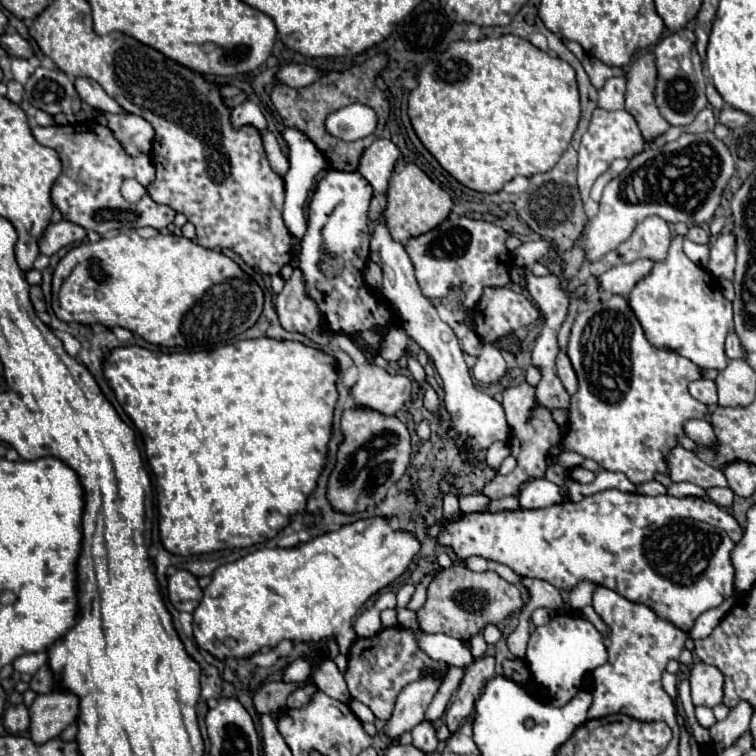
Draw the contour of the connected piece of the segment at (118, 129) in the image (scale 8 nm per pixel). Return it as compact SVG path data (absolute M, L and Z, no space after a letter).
M108 113L106 119L112 135L130 157L150 153L150 141L154 137L154 129L146 119L132 113L118 113L118 115Z

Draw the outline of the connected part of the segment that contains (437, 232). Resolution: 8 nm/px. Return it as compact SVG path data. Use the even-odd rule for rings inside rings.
M448 217L438 227L408 239L406 253L416 269L418 285L428 299L442 299L448 287L460 287L464 291L464 307L472 309L482 297L484 287L508 285L512 255L504 241L508 233L488 221L476 221L470 217Z

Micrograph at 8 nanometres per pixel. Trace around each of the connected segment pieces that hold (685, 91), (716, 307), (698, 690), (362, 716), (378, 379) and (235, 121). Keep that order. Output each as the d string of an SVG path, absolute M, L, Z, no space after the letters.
M680 29L676 33L666 35L654 45L656 53L656 65L658 65L658 81L656 81L656 105L662 113L662 117L670 125L690 125L694 117L708 107L708 99L704 95L706 77L702 61L694 49L696 37L690 29Z
M676 235L674 243L670 247L670 253L666 261L658 263L652 267L652 271L642 277L634 289L628 295L628 307L634 311L638 317L646 339L650 345L658 349L670 349L686 359L690 359L694 365L704 367L704 369L718 369L722 371L726 367L726 353L722 349L722 341L726 339L726 333L734 331L734 321L732 321L732 303L722 295L720 283L702 267L698 267L694 261L690 261L684 251L682 251L682 237Z
M706 663L692 665L690 685L694 695L692 701L696 707L700 705L716 707L718 703L722 703L722 689L724 689L722 673L718 673L718 669L714 669L712 665L706 665Z
M356 699L350 703L350 709L356 713L356 717L358 717L360 721L372 721L372 723L374 723L374 719L376 719L374 713L372 713L366 705L362 705L360 701L356 701Z
M328 331L328 339L330 339L330 343L334 347L346 351L354 359L354 363L356 363L356 367L360 371L360 377L358 377L356 385L352 387L352 397L354 397L356 405L360 405L360 407L372 407L372 409L376 409L376 411L380 411L384 415L394 415L396 411L400 411L404 407L406 401L410 401L410 397L412 397L412 383L414 383L410 377L406 377L402 373L390 373L388 369L382 369L382 367L370 363L364 357L364 353L344 333L332 333L332 331Z
M246 101L246 103L238 105L238 107L234 107L234 111L232 111L232 125L234 125L234 127L254 125L254 127L260 129L260 131L264 131L264 129L268 127L264 113L262 113L260 107L258 107L256 103L252 103L252 101Z

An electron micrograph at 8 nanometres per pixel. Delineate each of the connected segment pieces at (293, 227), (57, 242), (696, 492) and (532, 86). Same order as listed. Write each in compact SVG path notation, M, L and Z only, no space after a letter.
M286 127L282 131L282 139L286 141L288 149L290 149L290 155L288 155L288 161L290 161L290 169L284 177L284 183L286 183L286 201L284 201L284 225L288 227L288 231L296 237L302 237L304 231L306 231L306 217L304 217L304 205L306 205L306 199L308 199L308 191L316 179L316 175L326 169L326 159L322 157L322 153L318 151L318 147L314 145L314 141L300 129L292 129L292 127Z
M58 221L48 225L42 241L40 241L40 253L44 255L54 255L58 249L72 245L72 243L82 243L86 241L86 229L72 223L72 221Z
M672 483L668 487L668 493L672 497L688 497L688 495L694 495L694 497L706 497L706 491L694 483Z
M502 35L502 37L486 37L486 39L478 39L478 41L454 41L450 43L450 47L436 59L430 61L418 75L418 87L410 93L410 101L408 101L408 115L412 121L412 127L416 131L416 135L420 137L420 141L426 145L426 149L438 159L438 163L452 175L456 177L462 185L474 189L474 191L482 191L482 193L496 193L500 191L510 179L514 179L516 175L524 175L524 177L532 177L536 173L544 173L550 171L560 155L566 151L566 147L570 145L570 139L576 131L578 119L580 119L580 97L578 97L578 83L576 83L576 71L562 59L558 57L550 57L546 51L540 51L538 47L534 47L530 41L516 37L516 35Z

